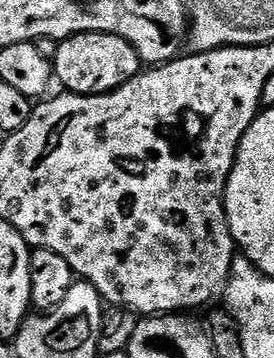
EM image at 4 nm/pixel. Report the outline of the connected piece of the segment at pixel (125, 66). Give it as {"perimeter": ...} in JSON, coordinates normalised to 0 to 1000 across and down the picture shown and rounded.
{"perimeter":[[[263,95],[252,106],[226,106],[212,115],[212,142],[190,168],[193,204],[212,232],[226,229],[234,249],[255,263],[394,263],[401,251],[431,251],[449,235],[464,235],[482,218],[518,204],[522,176],[515,159],[493,145],[493,134],[464,112],[449,112],[416,95]]]}

